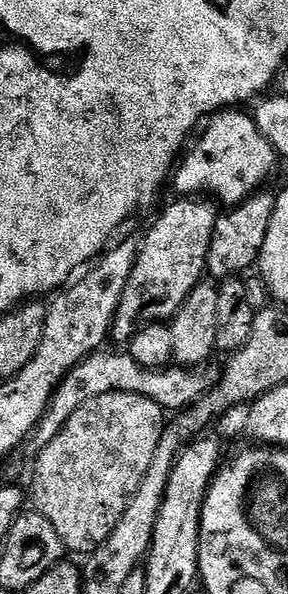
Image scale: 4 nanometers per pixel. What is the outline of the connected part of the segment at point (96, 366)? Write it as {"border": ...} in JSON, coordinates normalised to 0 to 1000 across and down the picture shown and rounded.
{"border":[[[347,589],[299,599],[233,628],[205,646],[142,709],[118,727],[97,731],[87,739],[83,758],[94,758],[104,768],[132,766],[194,734],[215,731],[222,714],[236,710],[250,694],[285,690],[306,672],[417,657],[451,663],[500,665],[580,692],[625,690],[663,678],[667,684],[715,667],[757,640],[753,621],[736,621],[736,616],[719,620],[583,616],[556,625],[493,616],[448,594],[375,596],[361,591]]]}

